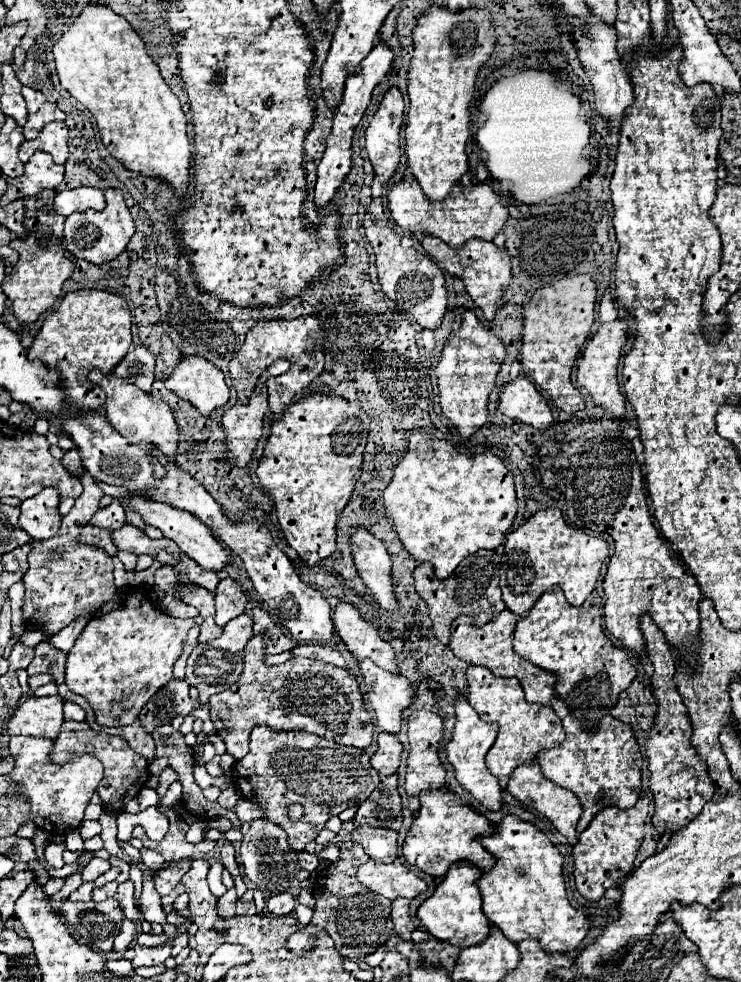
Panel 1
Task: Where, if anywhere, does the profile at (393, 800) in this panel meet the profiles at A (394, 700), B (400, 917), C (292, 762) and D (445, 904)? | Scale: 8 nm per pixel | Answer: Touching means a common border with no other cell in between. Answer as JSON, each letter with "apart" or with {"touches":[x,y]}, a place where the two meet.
{"A":"apart","B":"apart","C":{"touches":[372,792]},"D":"apart"}

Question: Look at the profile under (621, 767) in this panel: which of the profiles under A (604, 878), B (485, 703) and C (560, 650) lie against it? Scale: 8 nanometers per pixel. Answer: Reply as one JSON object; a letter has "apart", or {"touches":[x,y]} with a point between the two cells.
{"A":{"touches":[609,806]},"B":{"touches":[558,744]},"C":{"touches":[582,722]}}

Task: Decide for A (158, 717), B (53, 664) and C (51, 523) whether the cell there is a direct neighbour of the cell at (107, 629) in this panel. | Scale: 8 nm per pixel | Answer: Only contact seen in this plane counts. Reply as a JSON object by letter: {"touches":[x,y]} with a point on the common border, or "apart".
{"A":{"touches":[152,696]},"B":{"touches":[64,667]},"C":"apart"}

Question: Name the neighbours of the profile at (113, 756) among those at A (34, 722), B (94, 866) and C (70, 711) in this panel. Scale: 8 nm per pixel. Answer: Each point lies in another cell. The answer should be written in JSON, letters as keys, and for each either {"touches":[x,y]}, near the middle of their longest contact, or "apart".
{"A":{"touches":[59,731]},"B":"apart","C":{"touches":[74,720]}}

